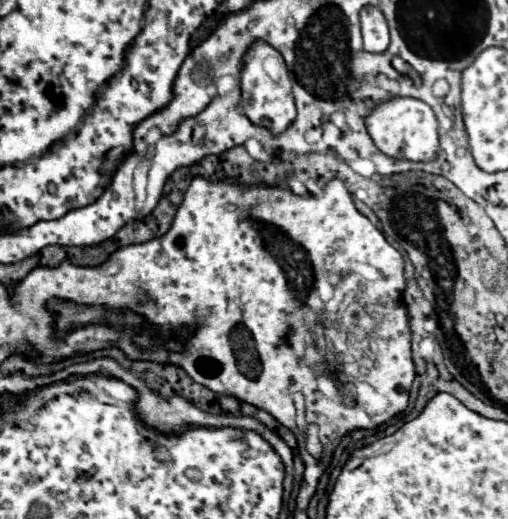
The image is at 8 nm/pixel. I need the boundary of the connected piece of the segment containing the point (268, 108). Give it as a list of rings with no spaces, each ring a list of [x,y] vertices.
[[[253,41],[241,65],[241,109],[251,123],[263,125],[273,133],[285,131],[295,119],[291,79],[283,55],[265,41]]]

